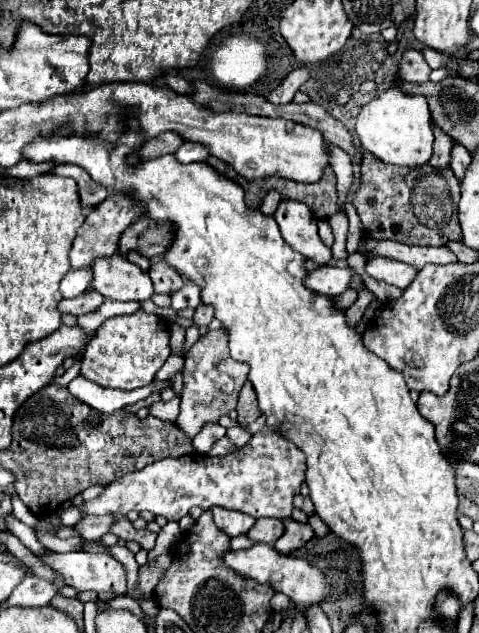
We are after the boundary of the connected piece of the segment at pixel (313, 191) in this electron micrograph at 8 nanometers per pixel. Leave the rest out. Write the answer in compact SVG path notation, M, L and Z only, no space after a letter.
M325 168L325 176L315 184L303 184L279 178L279 192L287 200L299 200L307 204L317 218L331 218L339 212L337 190L335 190L335 172Z

